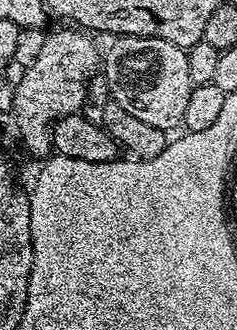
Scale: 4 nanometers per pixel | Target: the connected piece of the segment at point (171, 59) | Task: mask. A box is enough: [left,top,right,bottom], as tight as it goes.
[102,35,193,132]

